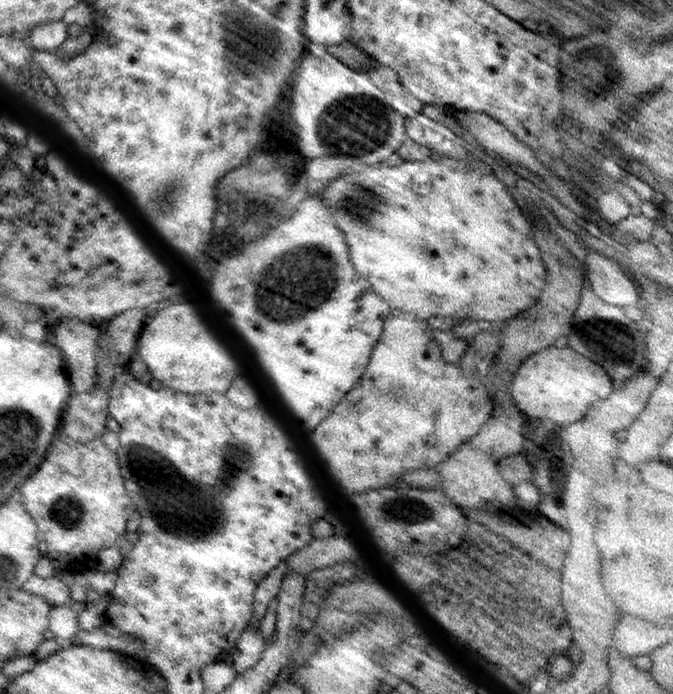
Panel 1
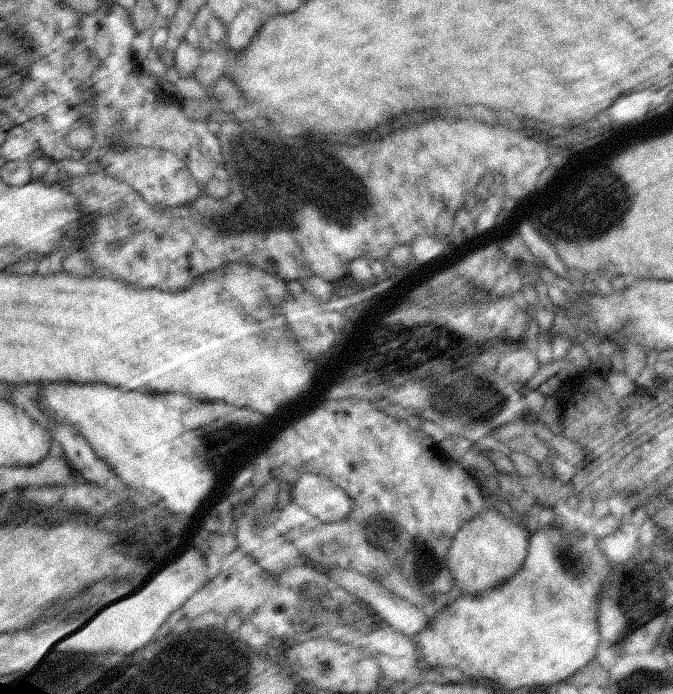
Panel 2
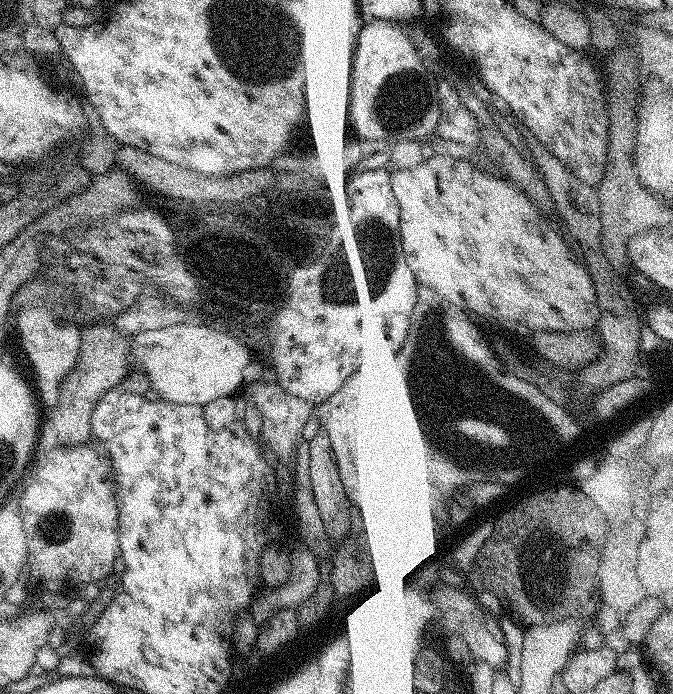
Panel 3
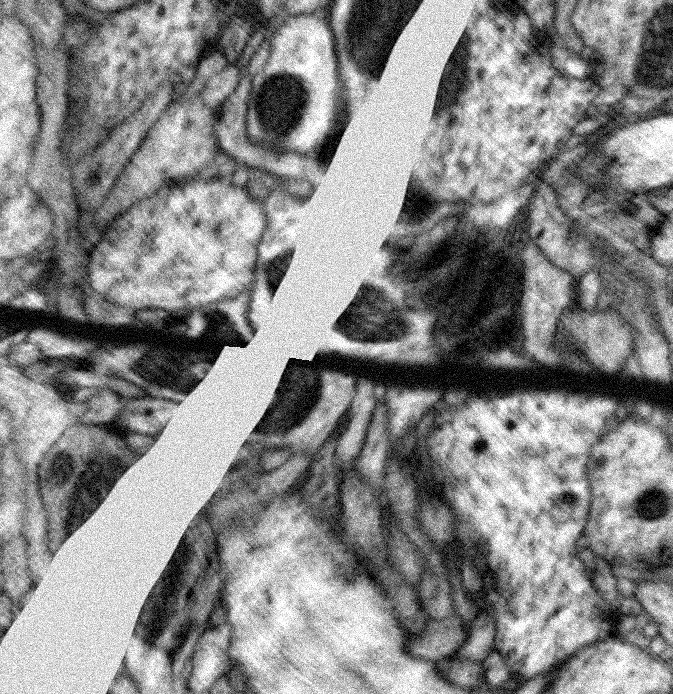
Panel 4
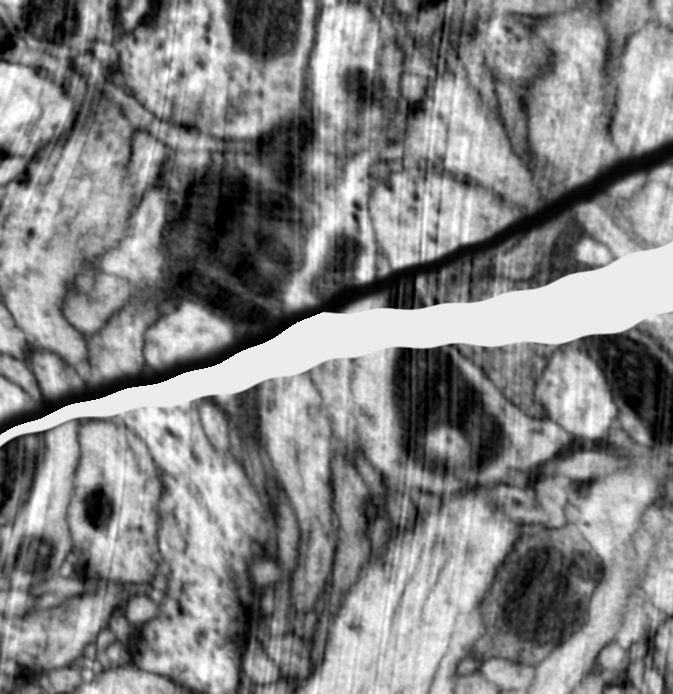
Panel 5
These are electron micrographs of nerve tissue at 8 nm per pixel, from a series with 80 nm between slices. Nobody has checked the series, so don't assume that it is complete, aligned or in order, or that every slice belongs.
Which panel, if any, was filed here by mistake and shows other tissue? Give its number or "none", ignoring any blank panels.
2

